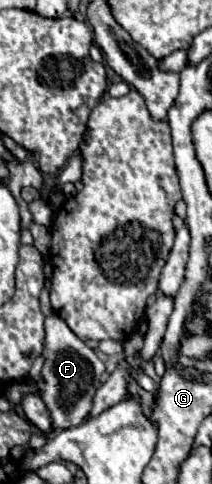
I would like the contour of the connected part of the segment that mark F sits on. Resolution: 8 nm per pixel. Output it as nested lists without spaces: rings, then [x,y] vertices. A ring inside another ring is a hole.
[[[55,314],[45,318],[45,338],[43,338],[43,368],[41,368],[41,380],[37,382],[37,390],[41,392],[41,398],[49,410],[51,416],[51,430],[43,432],[39,436],[31,436],[29,448],[39,450],[45,446],[53,430],[67,430],[83,424],[89,418],[95,390],[99,388],[99,376],[105,372],[105,364],[97,358],[97,354],[85,346],[83,340],[79,340],[69,326]]]

